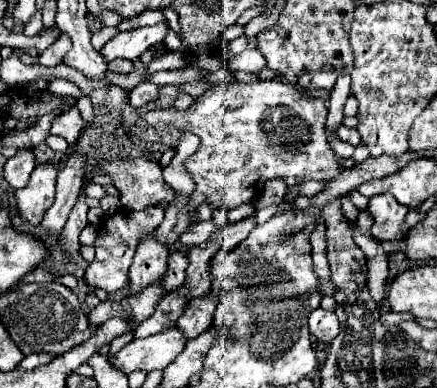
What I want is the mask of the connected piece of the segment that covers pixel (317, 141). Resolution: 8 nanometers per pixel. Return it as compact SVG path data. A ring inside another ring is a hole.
M252 81L252 83L222 83L214 85L206 95L198 97L186 111L176 109L154 109L144 115L146 125L166 125L172 123L180 131L194 133L200 139L198 151L186 161L186 171L192 175L194 191L186 203L188 213L194 223L200 221L198 207L208 203L214 209L230 211L246 201L256 199L264 191L264 183L274 177L284 177L288 185L296 185L308 179L330 181L336 179L342 171L352 169L356 161L352 157L338 159L338 155L330 149L328 137L324 131L326 123L326 105L322 97L310 93L306 89L298 89L296 85L282 81Z

